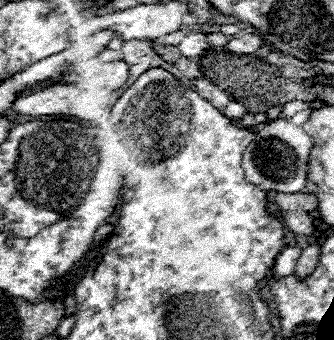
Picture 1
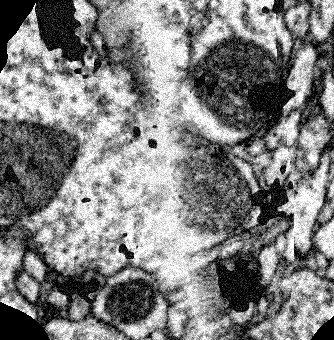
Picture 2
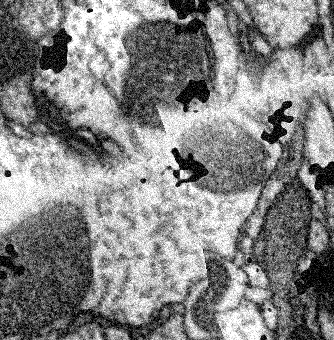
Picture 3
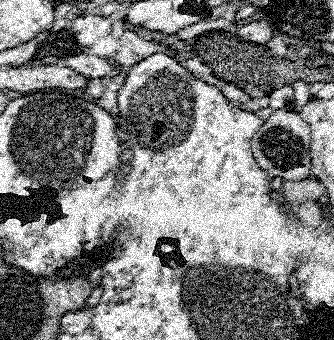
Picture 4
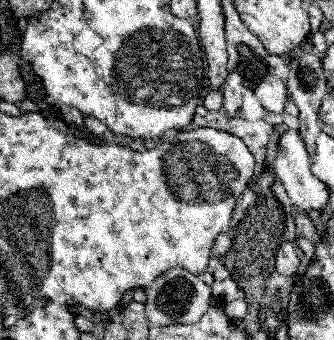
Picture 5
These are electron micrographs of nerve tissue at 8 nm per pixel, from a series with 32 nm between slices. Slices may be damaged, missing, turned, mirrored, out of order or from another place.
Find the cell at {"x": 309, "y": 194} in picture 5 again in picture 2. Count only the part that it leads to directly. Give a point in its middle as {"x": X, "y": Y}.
{"x": 300, "y": 212}

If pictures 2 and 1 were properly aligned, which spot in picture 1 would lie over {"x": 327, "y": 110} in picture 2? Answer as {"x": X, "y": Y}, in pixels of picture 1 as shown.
{"x": 64, "y": 61}

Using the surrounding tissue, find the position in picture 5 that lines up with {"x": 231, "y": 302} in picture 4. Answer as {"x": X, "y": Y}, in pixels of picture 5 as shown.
{"x": 16, "y": 243}

